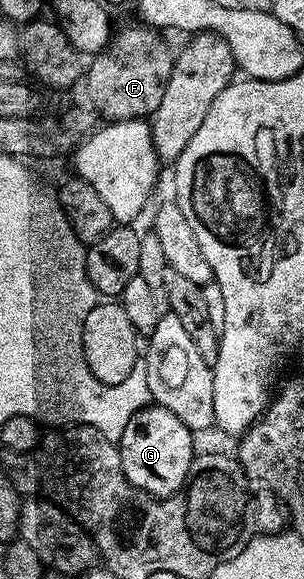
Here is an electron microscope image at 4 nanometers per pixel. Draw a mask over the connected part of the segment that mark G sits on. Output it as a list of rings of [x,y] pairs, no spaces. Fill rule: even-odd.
[[[158,404],[144,406],[131,417],[129,424],[125,424],[125,432],[121,432],[117,440],[123,475],[128,478],[129,484],[144,490],[153,497],[167,498],[171,494],[180,493],[191,474],[191,464],[197,457],[195,442],[191,438],[194,438],[193,432],[181,420],[177,420],[175,411]]]

